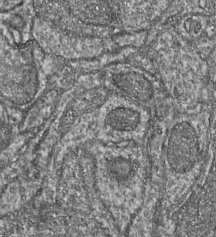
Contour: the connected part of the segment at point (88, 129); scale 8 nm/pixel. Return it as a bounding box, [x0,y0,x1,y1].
[32,92,149,210]

